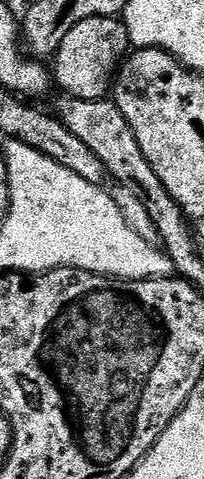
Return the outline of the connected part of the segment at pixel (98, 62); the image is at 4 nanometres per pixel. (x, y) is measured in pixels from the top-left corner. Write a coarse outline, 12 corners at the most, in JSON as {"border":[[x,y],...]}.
{"border":[[119,17],[84,18],[52,60],[72,99],[105,99],[131,46]]}

